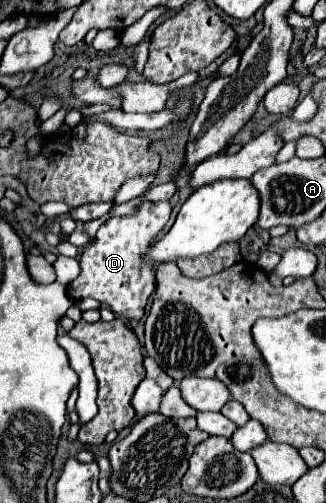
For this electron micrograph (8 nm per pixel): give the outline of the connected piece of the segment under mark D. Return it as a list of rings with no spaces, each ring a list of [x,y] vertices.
[[[169,201],[141,203],[131,215],[115,215],[109,217],[95,237],[81,249],[79,265],[81,273],[67,285],[67,293],[73,301],[81,299],[97,299],[107,305],[113,313],[125,319],[141,319],[145,313],[145,305],[149,295],[155,289],[155,271],[153,267],[141,267],[139,255],[153,243],[153,237],[165,227],[171,215]]]

